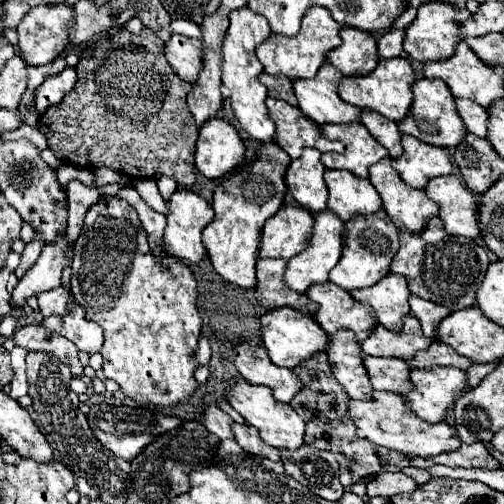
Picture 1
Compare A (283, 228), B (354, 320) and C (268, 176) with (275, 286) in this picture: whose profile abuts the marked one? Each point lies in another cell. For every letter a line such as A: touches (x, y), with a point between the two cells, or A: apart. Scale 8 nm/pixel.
A: touches (274, 257)
B: touches (313, 302)
C: touches (255, 274)

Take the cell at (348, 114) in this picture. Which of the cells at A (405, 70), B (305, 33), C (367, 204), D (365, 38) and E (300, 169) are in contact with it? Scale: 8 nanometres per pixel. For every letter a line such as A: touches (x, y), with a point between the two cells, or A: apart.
A: touches (344, 100)
B: touches (311, 77)
C: apart
D: touches (335, 67)
E: apart

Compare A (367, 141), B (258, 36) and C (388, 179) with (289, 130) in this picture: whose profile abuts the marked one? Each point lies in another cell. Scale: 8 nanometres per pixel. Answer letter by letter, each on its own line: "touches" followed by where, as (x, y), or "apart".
A: touches (332, 139)
B: touches (270, 118)
C: apart

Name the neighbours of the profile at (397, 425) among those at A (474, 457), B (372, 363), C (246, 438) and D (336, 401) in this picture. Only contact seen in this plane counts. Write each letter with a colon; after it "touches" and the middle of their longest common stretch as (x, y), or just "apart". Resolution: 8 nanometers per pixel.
A: touches (436, 455)
B: touches (387, 390)
C: apart
D: touches (366, 438)

